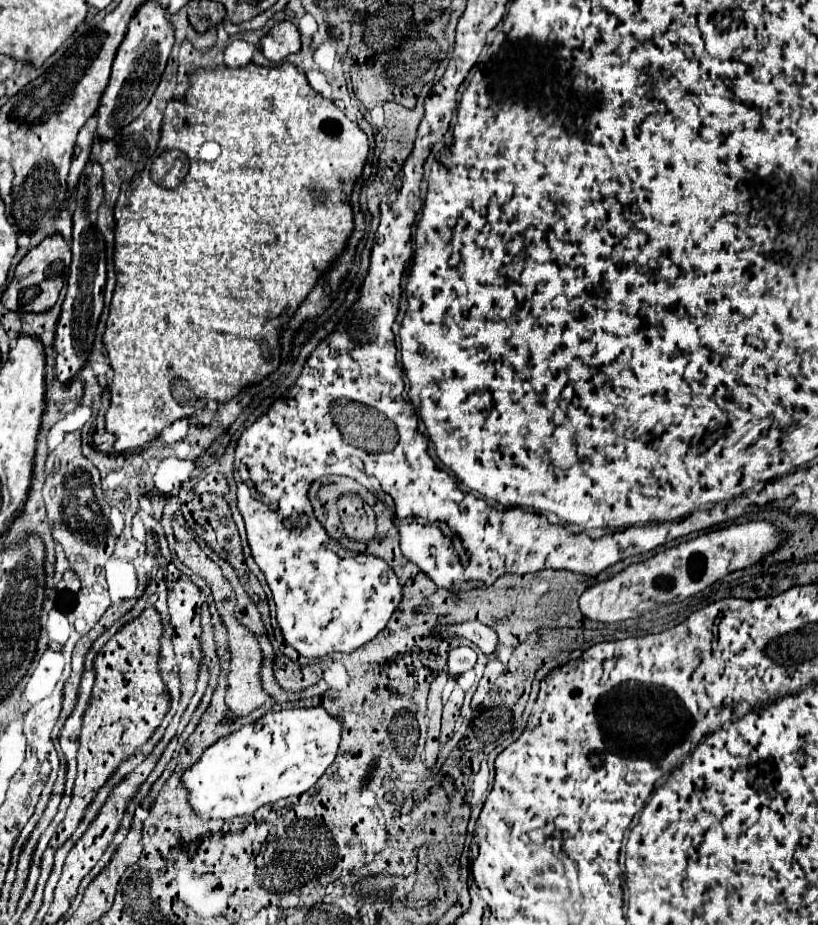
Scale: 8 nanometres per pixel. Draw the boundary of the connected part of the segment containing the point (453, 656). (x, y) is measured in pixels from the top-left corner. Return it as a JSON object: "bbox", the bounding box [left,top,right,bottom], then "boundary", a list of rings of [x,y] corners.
{"bbox":[446,647,476,679],"boundary":[[[456,647],[448,653],[448,669],[446,675],[450,679],[456,679],[460,675],[464,675],[466,671],[470,671],[476,663],[476,653],[470,647]]]}

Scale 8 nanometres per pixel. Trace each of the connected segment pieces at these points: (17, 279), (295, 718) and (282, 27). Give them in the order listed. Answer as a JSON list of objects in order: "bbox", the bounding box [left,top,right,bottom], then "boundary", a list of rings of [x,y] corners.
[{"bbox":[2,233,72,313],"boundary":[[[56,233],[46,237],[40,245],[36,245],[16,267],[14,281],[8,285],[8,289],[2,295],[2,303],[8,311],[16,313],[42,313],[48,311],[60,295],[60,289],[64,287],[66,281],[66,271],[70,269],[72,263],[72,253],[68,247],[68,241],[64,235]]]},{"bbox":[182,707,342,819],"boundary":[[[324,707],[312,709],[280,709],[268,711],[260,719],[244,725],[242,729],[230,733],[224,739],[218,739],[208,747],[200,761],[196,761],[182,777],[192,807],[202,819],[232,819],[248,815],[258,807],[278,801],[282,797],[300,795],[316,785],[324,771],[334,763],[338,745],[342,741],[342,719],[326,713]]]},{"bbox":[260,21,302,63],"boundary":[[[288,21],[272,27],[272,31],[260,41],[262,53],[274,63],[282,63],[288,55],[298,53],[300,47],[302,47],[300,45],[300,33]]]}]

